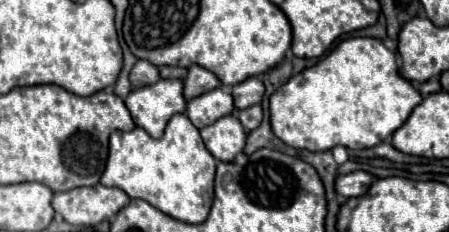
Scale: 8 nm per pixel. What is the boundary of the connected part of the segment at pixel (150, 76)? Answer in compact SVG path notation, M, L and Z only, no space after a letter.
M137 61L135 67L131 69L131 83L133 83L133 87L153 85L159 79L161 79L159 77L159 69L155 65L151 65L149 61Z

